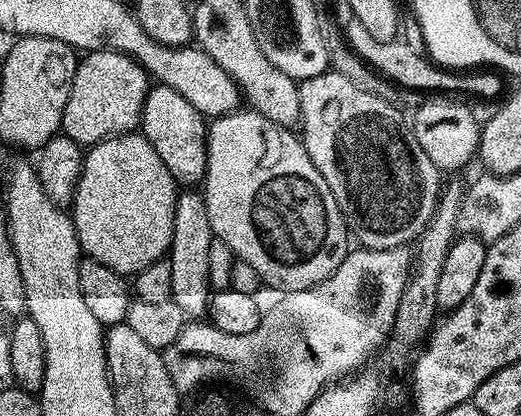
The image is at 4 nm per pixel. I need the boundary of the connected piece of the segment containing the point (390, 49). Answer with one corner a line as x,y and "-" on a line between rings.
348,16
347,26
342,27
341,33
355,52
369,65
375,72
382,74
389,81
396,85
403,85
405,88
413,88
422,91
429,89
456,89
459,93
472,93
475,97
495,97
503,89
504,78
495,71
448,71
432,63
422,52
418,53
409,42
404,39
396,39
389,43
381,43
361,27
361,19

